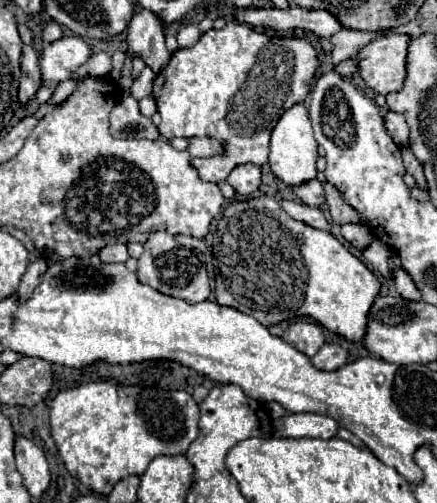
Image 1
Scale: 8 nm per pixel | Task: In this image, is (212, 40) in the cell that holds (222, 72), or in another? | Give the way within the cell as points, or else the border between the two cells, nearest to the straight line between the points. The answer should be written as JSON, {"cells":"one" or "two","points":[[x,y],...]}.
{"cells":"one","points":[[214,56]]}

